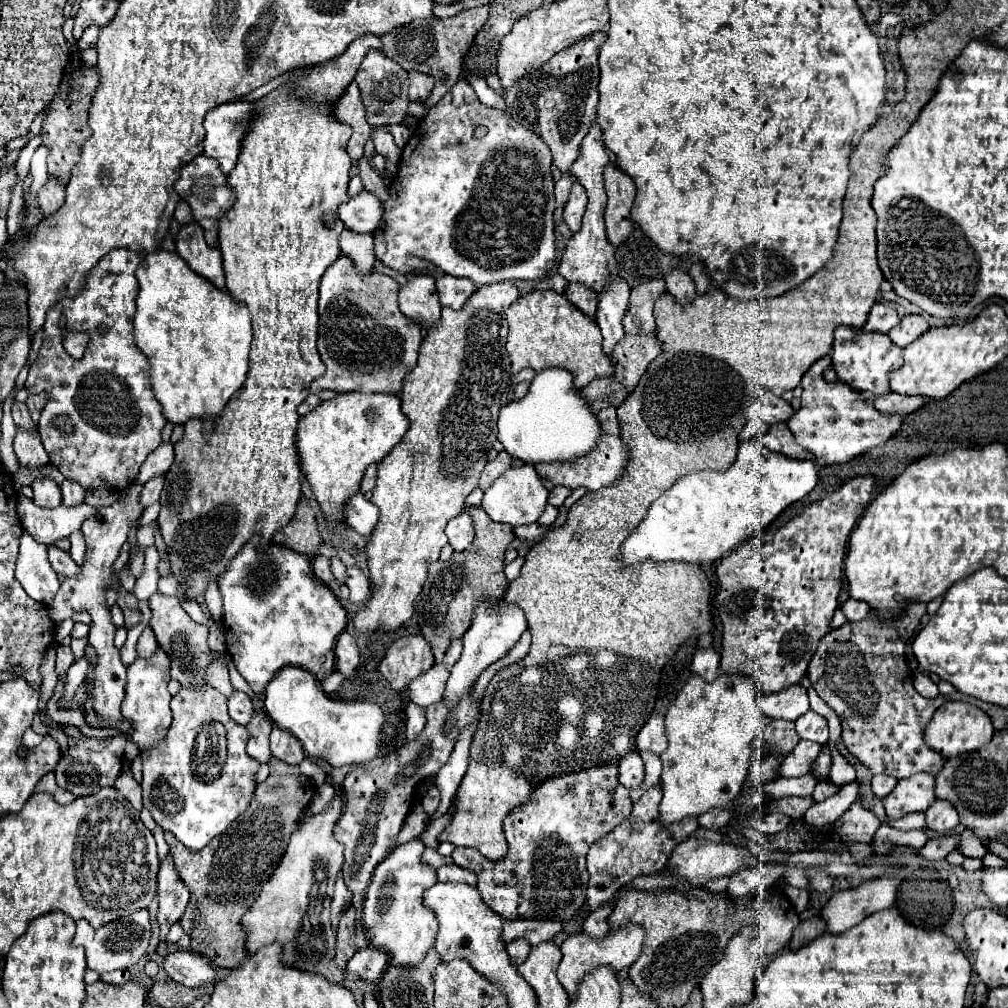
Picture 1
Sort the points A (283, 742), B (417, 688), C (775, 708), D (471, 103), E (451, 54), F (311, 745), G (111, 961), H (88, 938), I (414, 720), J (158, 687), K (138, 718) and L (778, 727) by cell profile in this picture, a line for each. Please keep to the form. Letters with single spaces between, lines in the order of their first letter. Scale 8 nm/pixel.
A
B
C
D
E
F
G H
I
J K
L

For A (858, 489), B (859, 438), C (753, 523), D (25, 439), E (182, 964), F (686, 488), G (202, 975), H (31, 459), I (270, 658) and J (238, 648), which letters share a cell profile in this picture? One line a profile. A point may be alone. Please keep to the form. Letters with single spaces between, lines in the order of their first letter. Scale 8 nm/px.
A
B
C F
D H
E G
I J

